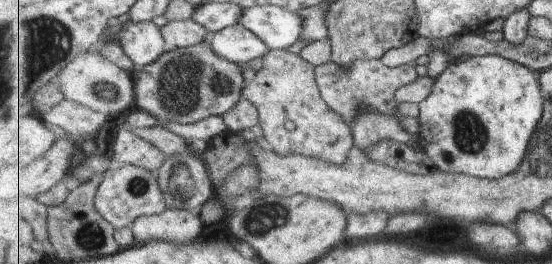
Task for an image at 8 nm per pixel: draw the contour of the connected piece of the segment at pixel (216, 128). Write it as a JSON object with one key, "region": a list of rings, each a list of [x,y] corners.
{"region":[[[214,115],[192,124],[162,122],[162,126],[180,135],[188,144],[192,144],[193,140],[205,140],[210,144],[214,137],[228,131],[223,115]]]}

